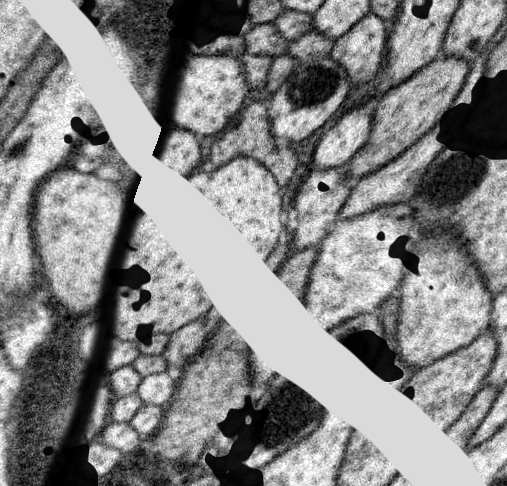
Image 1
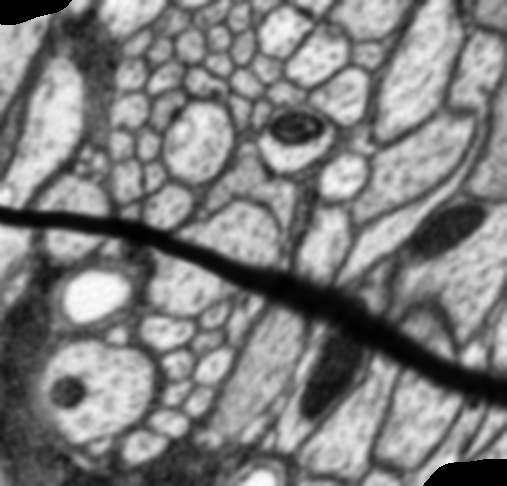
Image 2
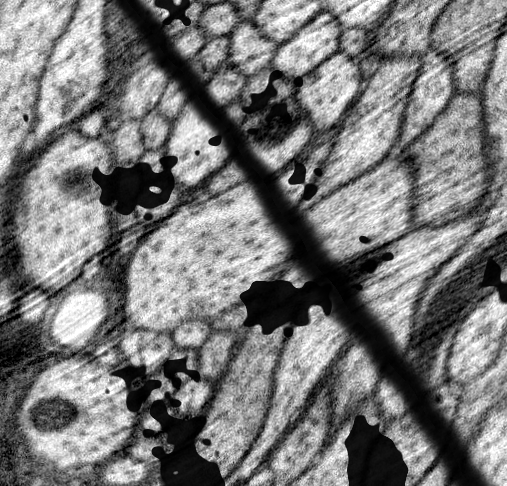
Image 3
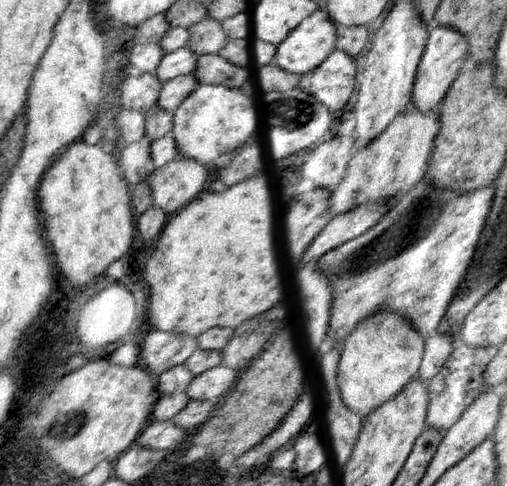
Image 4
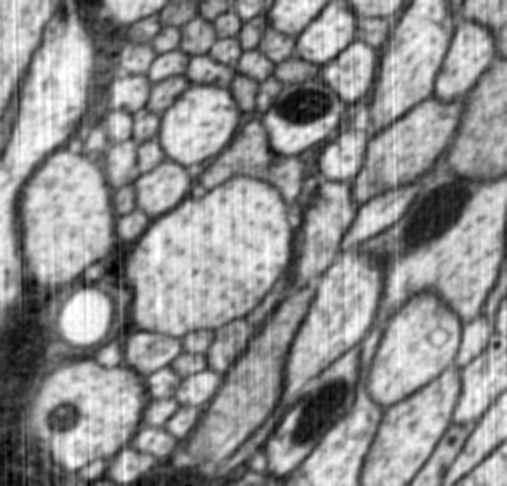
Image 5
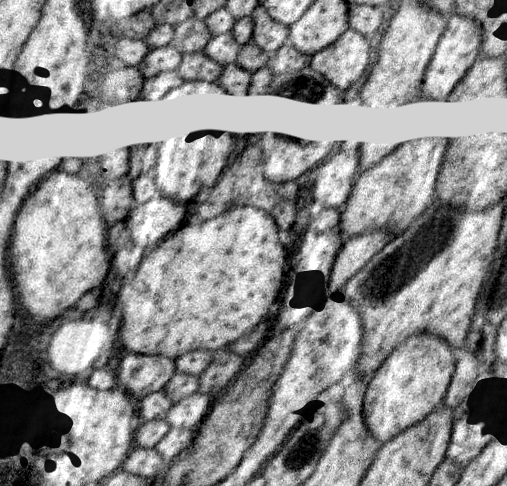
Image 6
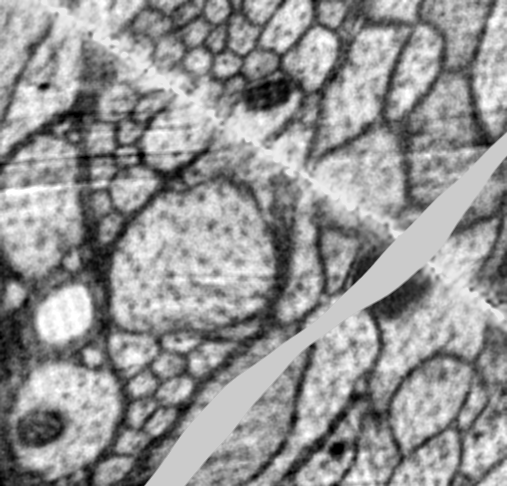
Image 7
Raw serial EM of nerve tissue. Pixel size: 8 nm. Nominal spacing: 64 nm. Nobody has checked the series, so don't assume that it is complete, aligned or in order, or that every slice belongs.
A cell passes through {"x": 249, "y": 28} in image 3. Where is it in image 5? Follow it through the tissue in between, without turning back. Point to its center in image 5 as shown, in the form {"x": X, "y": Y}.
{"x": 278, "y": 47}

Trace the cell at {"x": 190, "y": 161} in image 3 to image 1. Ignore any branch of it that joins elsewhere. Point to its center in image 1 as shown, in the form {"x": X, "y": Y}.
{"x": 197, "y": 101}

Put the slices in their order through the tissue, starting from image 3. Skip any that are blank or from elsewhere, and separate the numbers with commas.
3, 7, 6, 4, 5, 2, 1

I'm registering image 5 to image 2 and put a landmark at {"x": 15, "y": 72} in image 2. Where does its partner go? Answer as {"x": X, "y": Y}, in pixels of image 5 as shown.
{"x": 26, "y": 38}

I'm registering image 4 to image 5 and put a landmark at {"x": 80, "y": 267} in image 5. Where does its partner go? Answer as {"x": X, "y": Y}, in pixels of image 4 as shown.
{"x": 108, "y": 262}

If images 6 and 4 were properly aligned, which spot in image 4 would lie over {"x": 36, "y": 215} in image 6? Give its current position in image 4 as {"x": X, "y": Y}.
{"x": 59, "y": 182}

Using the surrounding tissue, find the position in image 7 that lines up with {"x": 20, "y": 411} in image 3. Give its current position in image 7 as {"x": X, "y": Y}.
{"x": 6, "y": 422}

